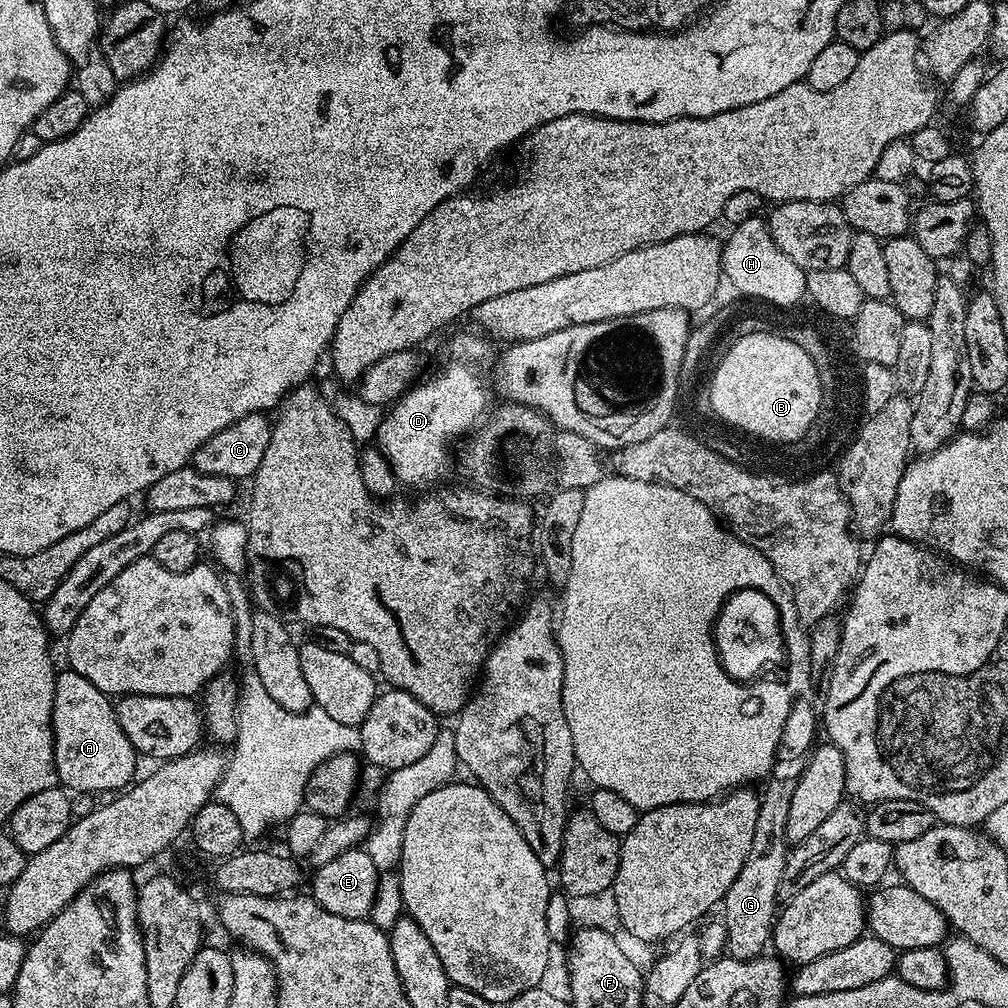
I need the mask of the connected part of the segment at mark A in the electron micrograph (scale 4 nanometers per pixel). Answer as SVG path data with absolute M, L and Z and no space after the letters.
M60 670L56 674L52 741L59 783L73 793L116 794L127 789L137 775L135 772L138 753L130 738L122 734L122 726L118 726L113 701L102 690L98 690L94 682L86 682L82 674L71 670Z

